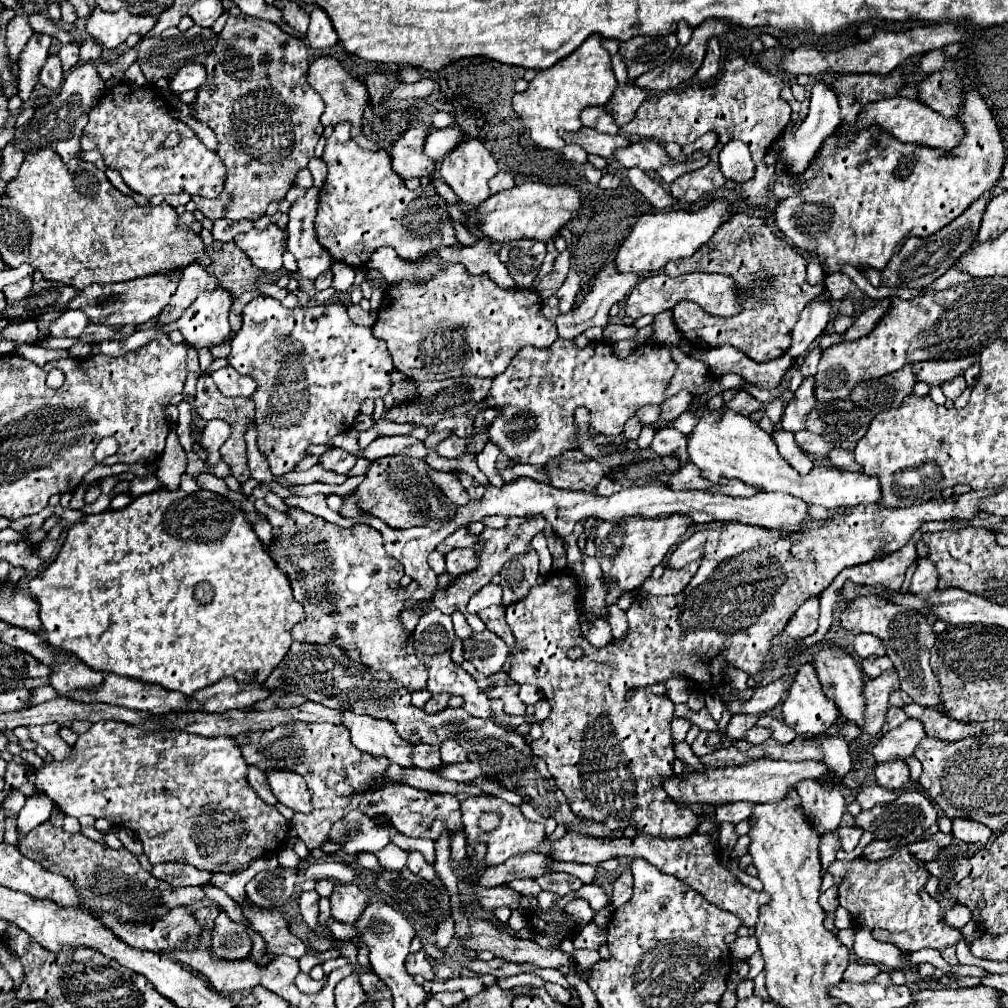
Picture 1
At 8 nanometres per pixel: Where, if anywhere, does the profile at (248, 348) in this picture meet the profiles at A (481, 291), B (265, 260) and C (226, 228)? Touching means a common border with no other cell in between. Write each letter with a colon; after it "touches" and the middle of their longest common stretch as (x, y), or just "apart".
A: touches (386, 347)
B: apart
C: apart

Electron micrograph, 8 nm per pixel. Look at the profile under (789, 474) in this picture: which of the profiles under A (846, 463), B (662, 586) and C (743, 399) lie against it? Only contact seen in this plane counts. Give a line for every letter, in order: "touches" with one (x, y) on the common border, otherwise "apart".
A: touches (846, 470)
B: apart
C: touches (735, 412)

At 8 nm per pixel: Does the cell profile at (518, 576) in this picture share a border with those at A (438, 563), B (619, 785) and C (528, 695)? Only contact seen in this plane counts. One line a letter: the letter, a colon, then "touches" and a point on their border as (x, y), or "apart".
A: apart
B: touches (523, 598)
C: apart

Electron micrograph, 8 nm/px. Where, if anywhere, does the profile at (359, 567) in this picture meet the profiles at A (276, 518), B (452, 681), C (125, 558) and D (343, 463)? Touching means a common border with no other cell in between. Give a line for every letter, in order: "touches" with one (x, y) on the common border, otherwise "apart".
A: touches (283, 522)
B: touches (420, 658)
C: touches (291, 591)
D: apart

